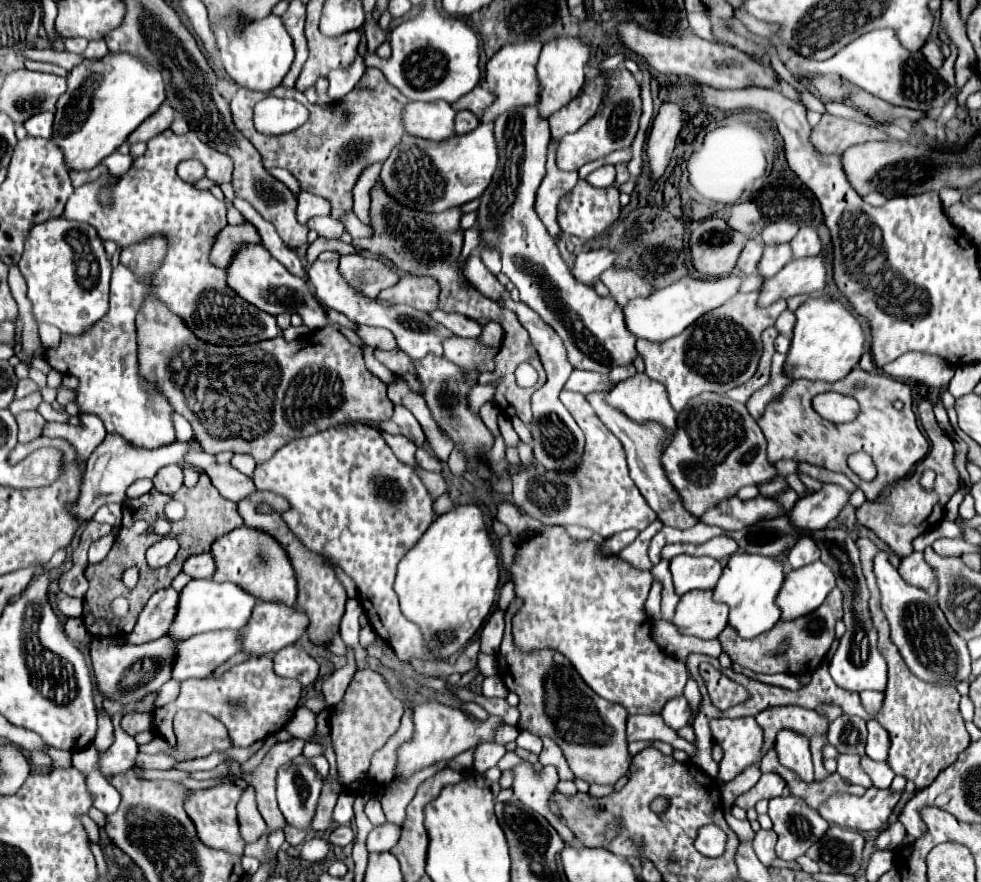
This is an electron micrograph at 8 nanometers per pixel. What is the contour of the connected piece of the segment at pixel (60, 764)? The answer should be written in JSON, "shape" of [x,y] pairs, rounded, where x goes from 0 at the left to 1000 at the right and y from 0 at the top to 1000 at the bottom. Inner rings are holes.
{"shape":[[[48,845],[48,855],[54,863],[54,872],[56,871],[69,871],[73,868],[73,855],[68,851],[59,850],[53,846]]]}

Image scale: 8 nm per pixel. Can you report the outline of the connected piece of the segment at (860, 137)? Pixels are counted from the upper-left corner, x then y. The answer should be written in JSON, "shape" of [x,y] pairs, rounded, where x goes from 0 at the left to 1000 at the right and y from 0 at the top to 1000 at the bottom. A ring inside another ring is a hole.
{"shape":[[[839,129],[835,141],[827,147],[827,163],[833,168],[833,172],[843,175],[857,175],[865,166],[888,159],[906,159],[906,156],[896,145],[847,129]]]}

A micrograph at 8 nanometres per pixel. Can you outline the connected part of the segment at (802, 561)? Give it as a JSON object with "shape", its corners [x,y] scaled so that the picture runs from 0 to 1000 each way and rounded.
{"shape":[[[817,610],[802,630],[802,637],[806,639],[806,644],[817,644],[831,635],[835,635],[835,621],[829,610]]]}

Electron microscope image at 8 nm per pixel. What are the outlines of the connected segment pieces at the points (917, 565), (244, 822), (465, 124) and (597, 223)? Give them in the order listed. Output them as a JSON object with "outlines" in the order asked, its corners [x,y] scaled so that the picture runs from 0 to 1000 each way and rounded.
{"outlines":[[[[931,626],[925,633],[920,633],[918,642],[916,642],[916,651],[918,651],[918,655],[923,655],[925,662],[931,662],[933,667],[939,667],[939,669],[947,671],[949,676],[953,676],[955,655],[953,655],[949,642],[943,637],[941,626]]],[[[254,889],[246,907],[242,912],[242,930],[244,930],[244,943],[250,955],[260,955],[270,943],[270,930],[266,927],[262,912],[260,912],[260,893]]],[[[468,127],[464,132],[464,152],[474,152],[474,150],[480,150],[482,145],[486,145],[488,141],[488,134],[482,132],[480,127]]],[[[598,204],[588,206],[588,211],[584,213],[584,218],[580,218],[580,222],[572,224],[572,231],[568,236],[568,252],[572,256],[572,261],[578,268],[588,268],[594,274],[611,268],[613,263],[617,263],[629,247],[631,247],[631,215],[629,213],[607,213],[602,211]]]]}

